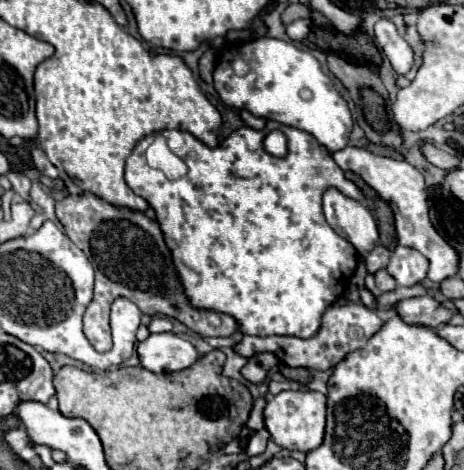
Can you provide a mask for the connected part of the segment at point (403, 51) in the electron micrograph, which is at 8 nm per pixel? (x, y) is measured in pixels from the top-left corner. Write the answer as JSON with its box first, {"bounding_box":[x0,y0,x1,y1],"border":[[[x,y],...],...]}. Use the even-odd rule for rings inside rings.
{"bounding_box":[374,18,412,74],"border":[[[382,18],[380,22],[376,22],[374,26],[374,40],[376,40],[376,46],[388,56],[388,60],[392,62],[392,68],[398,72],[398,74],[406,74],[410,68],[412,68],[412,48],[406,44],[406,40],[398,34],[396,26]]]}

